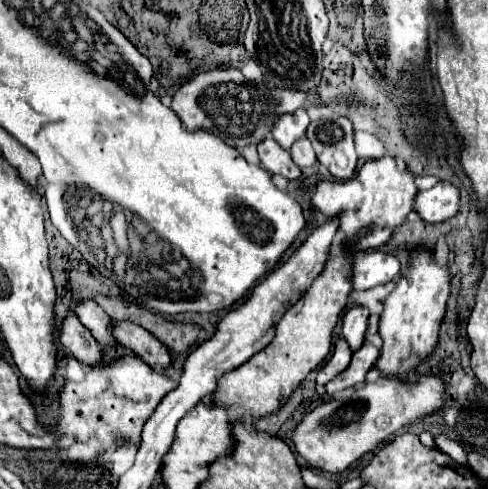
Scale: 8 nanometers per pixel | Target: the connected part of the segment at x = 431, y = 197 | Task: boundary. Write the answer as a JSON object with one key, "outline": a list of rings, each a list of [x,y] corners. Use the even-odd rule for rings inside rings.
{"outline":[[[438,181],[428,191],[418,191],[414,199],[414,211],[428,223],[440,223],[458,213],[460,195],[458,189],[448,181]]]}

